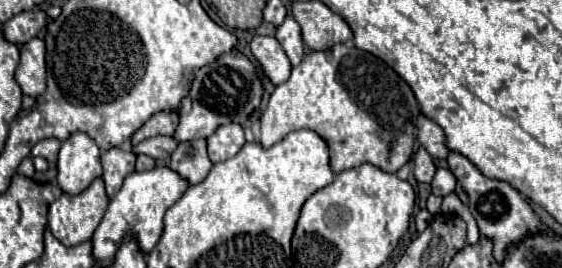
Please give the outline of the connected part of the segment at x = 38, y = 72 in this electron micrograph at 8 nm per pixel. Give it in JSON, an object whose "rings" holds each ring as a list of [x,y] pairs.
{"rings":[[[40,37],[20,45],[20,63],[16,69],[16,81],[24,95],[38,97],[46,89],[46,63],[44,63],[44,41]]]}

